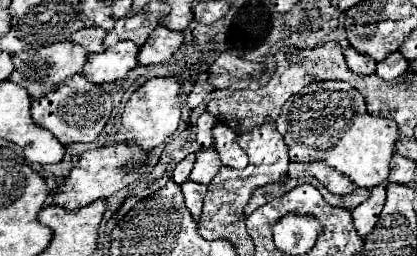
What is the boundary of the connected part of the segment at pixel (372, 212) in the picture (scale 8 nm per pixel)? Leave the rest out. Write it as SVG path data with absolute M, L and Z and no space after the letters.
M378 185L378 187L372 189L372 195L370 195L368 201L364 201L356 209L352 209L354 227L356 227L360 237L366 237L374 229L374 225L380 217L380 211L384 207L384 201L386 201L386 187Z

